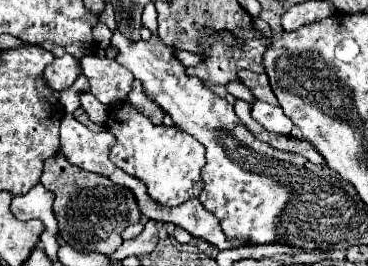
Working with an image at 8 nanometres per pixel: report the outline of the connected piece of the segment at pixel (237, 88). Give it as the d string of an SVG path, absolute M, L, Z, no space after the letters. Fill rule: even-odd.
M232 81L229 82L225 87L228 93L232 94L237 99L242 99L249 103L255 101L255 97L253 97L251 91L249 91L249 89L245 87L245 85L243 85L241 82Z

